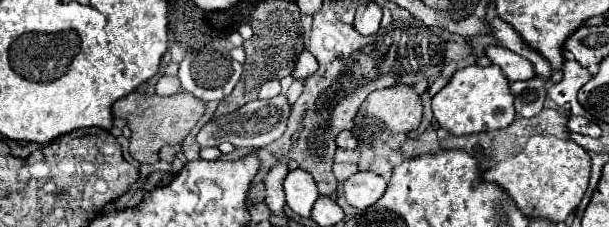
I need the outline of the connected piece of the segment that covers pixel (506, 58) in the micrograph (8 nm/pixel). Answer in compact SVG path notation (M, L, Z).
M487 46L485 56L491 60L491 64L495 64L495 66L499 64L499 68L503 70L503 74L507 76L509 82L529 80L531 76L535 76L535 70L529 60L523 60L519 54L511 52L503 46Z

